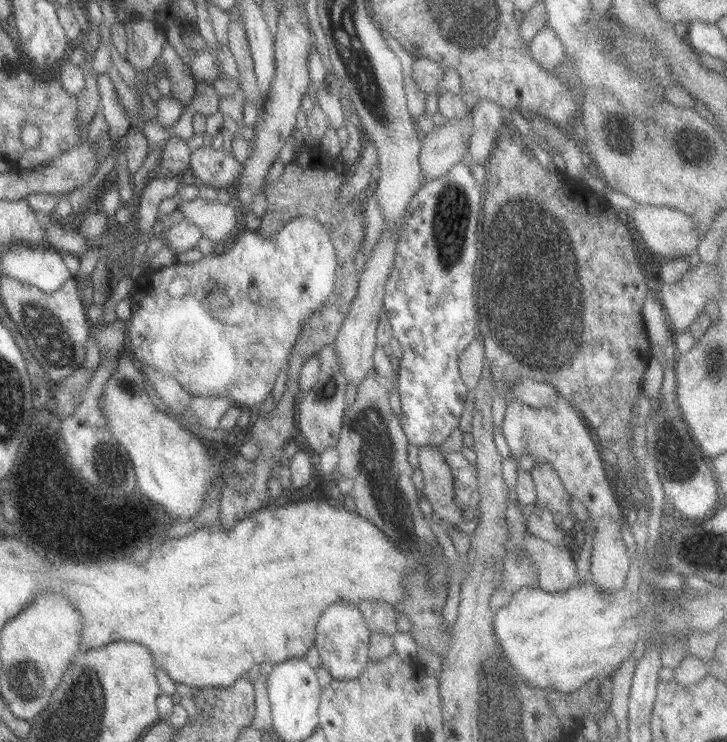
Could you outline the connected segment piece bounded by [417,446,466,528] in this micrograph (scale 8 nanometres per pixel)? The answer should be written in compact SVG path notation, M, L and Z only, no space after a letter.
M418 447L419 472L423 482L424 498L431 505L432 514L454 528L461 520L466 521L453 498L452 474L437 447Z

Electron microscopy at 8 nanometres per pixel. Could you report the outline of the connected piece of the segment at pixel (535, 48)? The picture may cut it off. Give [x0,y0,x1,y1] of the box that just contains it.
[528,28,565,72]

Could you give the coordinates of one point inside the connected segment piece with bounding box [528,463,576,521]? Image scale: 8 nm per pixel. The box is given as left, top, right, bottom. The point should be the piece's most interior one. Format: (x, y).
(549, 494)

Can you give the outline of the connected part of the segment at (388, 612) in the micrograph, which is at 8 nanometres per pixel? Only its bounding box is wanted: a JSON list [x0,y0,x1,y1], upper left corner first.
[358,601,397,635]

